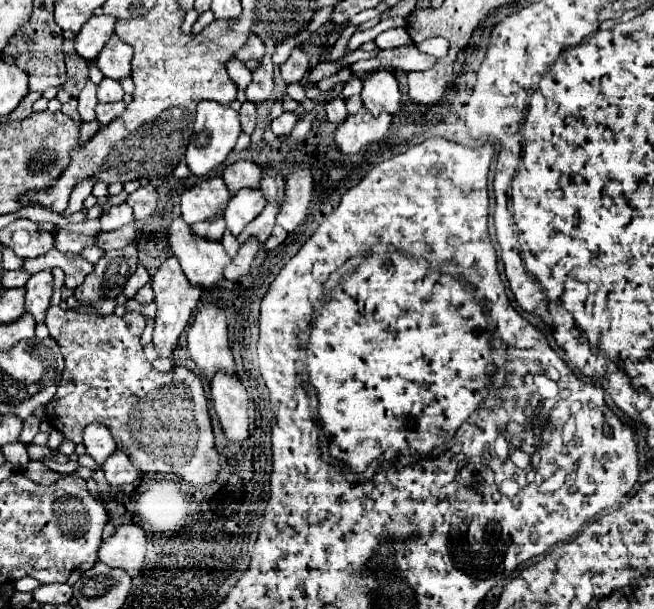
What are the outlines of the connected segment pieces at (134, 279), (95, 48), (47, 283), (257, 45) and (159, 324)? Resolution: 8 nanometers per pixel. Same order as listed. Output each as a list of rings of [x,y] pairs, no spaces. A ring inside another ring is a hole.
[[[139,265],[139,267],[137,267],[137,271],[135,271],[135,273],[131,275],[131,279],[127,281],[127,285],[125,285],[125,291],[123,291],[123,293],[131,299],[131,297],[133,297],[133,295],[143,287],[143,285],[147,285],[147,283],[149,283],[149,279],[151,279],[151,275],[147,273],[147,269],[145,269],[143,265]]]
[[[93,15],[83,29],[77,33],[75,37],[75,51],[83,57],[93,61],[101,49],[105,47],[105,43],[109,41],[109,37],[115,33],[115,17],[107,17],[107,15]]]
[[[41,271],[31,275],[27,281],[27,295],[25,295],[25,313],[33,315],[37,323],[45,321],[45,311],[51,305],[53,276],[50,271]]]
[[[251,35],[249,39],[247,39],[247,43],[245,43],[245,47],[237,53],[237,59],[239,61],[249,61],[249,59],[263,59],[263,55],[265,55],[265,45],[263,45],[263,41],[259,39],[259,37],[255,37],[255,35]]]
[[[169,257],[161,263],[157,273],[151,279],[151,287],[155,291],[155,305],[157,305],[157,317],[155,317],[155,331],[153,331],[153,345],[161,359],[171,359],[173,351],[177,349],[177,341],[185,327],[189,325],[193,311],[201,299],[201,289],[191,285],[185,273],[181,273],[181,265],[177,265],[177,257]]]

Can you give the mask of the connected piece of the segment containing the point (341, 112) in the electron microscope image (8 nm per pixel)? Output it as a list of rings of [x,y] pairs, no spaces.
[[[335,97],[327,107],[325,107],[325,113],[327,113],[327,119],[335,125],[341,125],[349,113],[347,113],[347,107],[345,107],[345,101],[341,97]]]

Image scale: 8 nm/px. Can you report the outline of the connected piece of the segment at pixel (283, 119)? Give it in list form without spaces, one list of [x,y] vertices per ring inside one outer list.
[[[283,113],[281,117],[277,117],[277,119],[273,119],[271,121],[271,131],[277,135],[277,137],[285,137],[285,135],[289,135],[291,133],[291,129],[295,127],[295,123],[297,123],[297,115],[295,113]]]

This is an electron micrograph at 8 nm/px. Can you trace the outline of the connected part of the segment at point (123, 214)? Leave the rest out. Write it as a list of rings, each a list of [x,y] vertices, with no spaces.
[[[123,203],[123,205],[111,207],[107,213],[103,213],[99,221],[101,221],[101,231],[115,231],[133,221],[133,211],[127,203]]]

